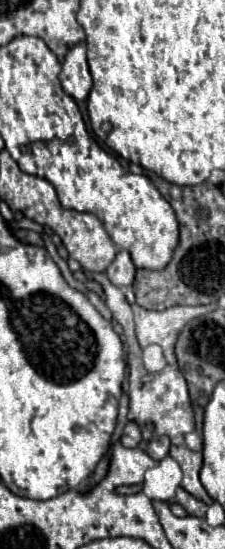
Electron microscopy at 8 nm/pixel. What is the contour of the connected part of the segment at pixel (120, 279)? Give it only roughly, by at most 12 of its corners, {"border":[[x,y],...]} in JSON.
{"border":[[120,251],[106,273],[116,287],[132,285],[136,267]]}

